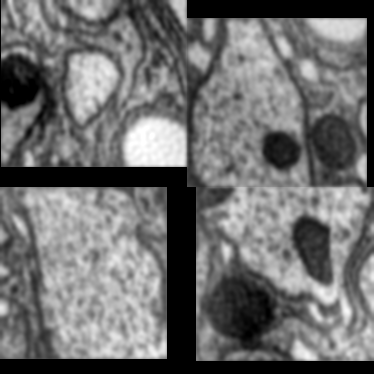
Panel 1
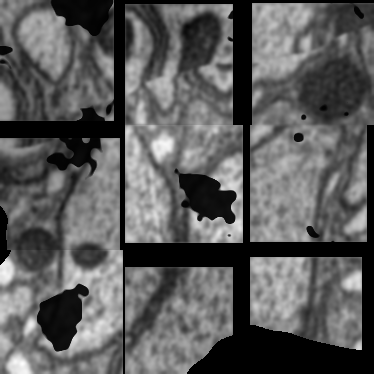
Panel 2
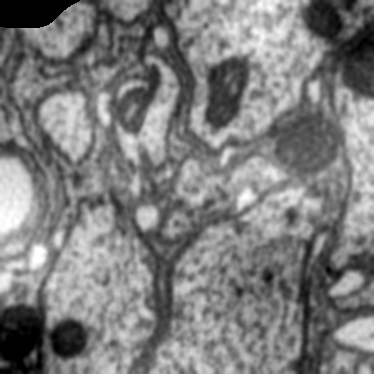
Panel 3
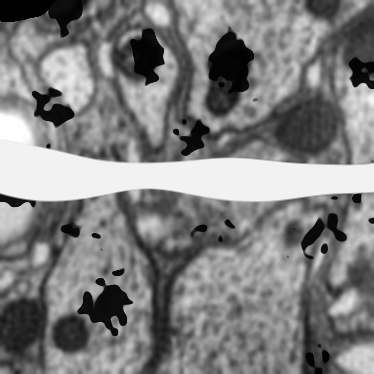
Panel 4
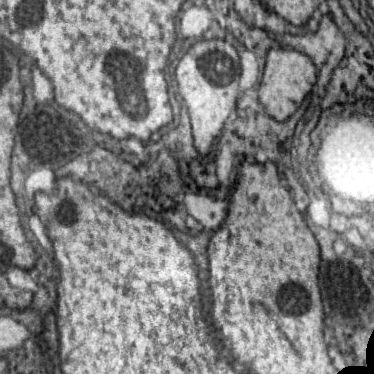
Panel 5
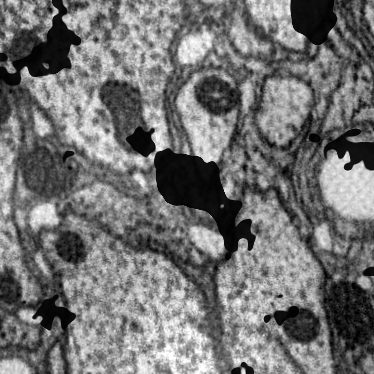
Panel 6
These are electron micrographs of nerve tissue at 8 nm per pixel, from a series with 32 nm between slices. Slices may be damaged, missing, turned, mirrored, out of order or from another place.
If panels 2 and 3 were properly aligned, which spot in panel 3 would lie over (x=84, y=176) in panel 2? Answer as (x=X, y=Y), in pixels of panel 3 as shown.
(x=65, y=252)

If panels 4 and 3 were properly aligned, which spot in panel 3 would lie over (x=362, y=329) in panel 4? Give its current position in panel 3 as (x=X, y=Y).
(x=363, y=306)

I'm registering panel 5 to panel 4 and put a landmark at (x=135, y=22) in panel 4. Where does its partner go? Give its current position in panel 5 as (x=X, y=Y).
(x=217, y=33)

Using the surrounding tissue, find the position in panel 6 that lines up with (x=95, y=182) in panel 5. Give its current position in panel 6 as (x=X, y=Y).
(x=98, y=215)

